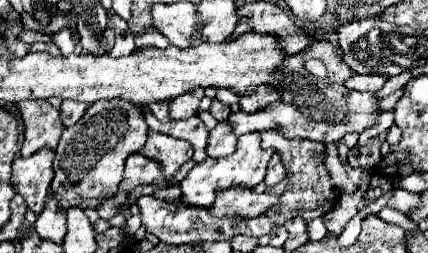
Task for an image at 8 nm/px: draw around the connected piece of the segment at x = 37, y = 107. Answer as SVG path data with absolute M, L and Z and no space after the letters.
M43 99L19 101L17 109L25 125L25 133L23 133L25 139L19 151L21 157L31 157L35 151L43 149L45 145L55 149L59 143L61 131L65 129L59 119L59 111Z

